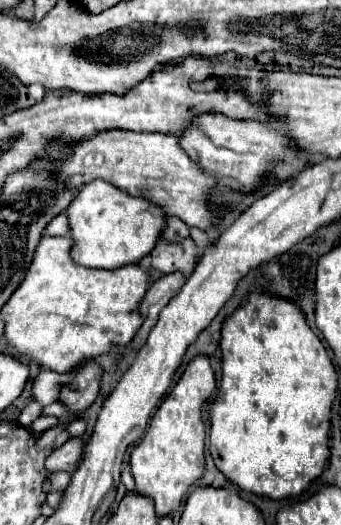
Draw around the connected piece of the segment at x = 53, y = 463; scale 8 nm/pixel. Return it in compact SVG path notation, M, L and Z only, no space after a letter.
M69 437L61 447L51 451L51 455L45 459L45 469L49 473L55 471L73 471L83 455L83 443L79 437Z

